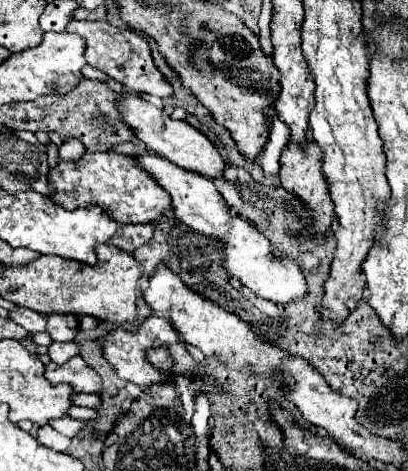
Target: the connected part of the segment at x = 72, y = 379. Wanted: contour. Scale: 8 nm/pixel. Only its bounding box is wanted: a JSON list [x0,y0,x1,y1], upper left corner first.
[45,356,101,392]

